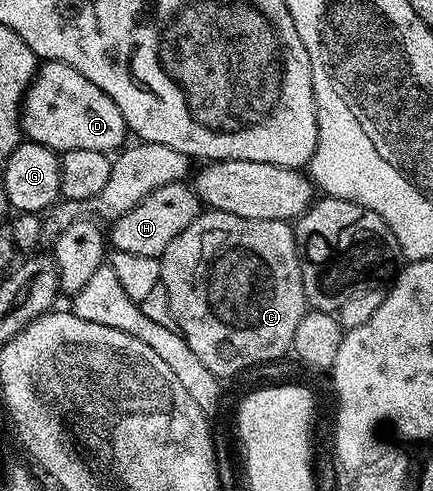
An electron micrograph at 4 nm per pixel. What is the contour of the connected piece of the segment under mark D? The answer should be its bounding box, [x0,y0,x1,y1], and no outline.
[20,61,128,153]

